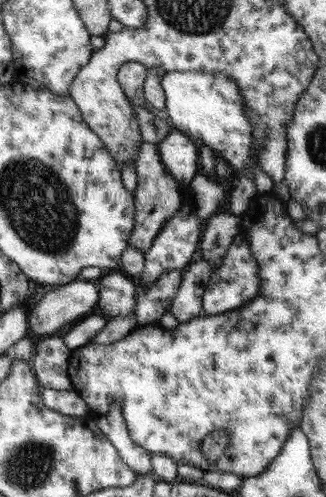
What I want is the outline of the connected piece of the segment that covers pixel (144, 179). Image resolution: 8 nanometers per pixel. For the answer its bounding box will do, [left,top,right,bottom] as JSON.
[129,142,184,253]

